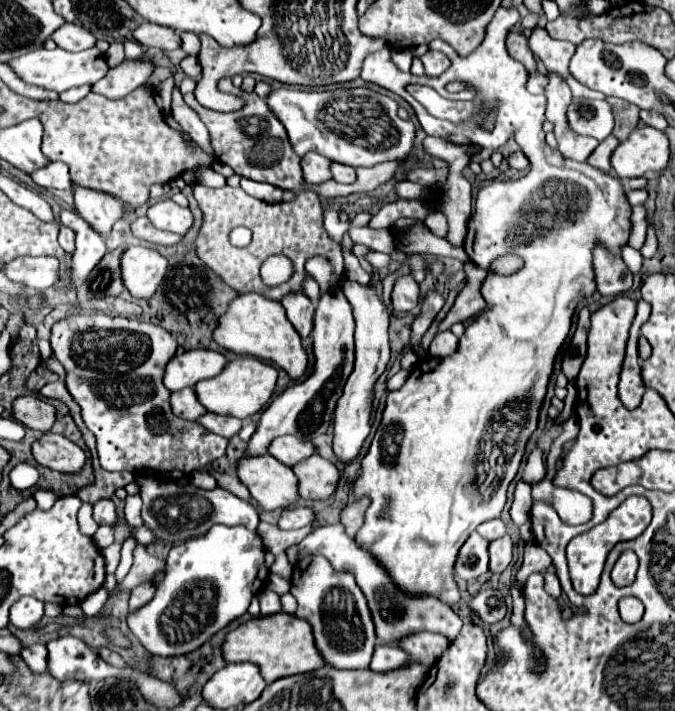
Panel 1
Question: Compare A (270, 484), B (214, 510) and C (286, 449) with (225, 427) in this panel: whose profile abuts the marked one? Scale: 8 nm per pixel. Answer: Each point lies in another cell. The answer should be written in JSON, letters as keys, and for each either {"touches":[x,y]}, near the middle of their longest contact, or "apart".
{"A":"apart","B":"apart","C":"apart"}

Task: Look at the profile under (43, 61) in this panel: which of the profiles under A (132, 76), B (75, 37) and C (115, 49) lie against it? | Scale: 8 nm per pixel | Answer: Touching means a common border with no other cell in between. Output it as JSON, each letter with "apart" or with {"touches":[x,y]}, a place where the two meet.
{"A":{"touches":[102,77]},"B":{"touches":[73,50]},"C":{"touches":[106,61]}}

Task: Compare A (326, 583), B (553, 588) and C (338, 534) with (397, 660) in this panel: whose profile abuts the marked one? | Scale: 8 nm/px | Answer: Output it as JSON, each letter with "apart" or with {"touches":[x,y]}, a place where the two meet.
{"A":{"touches":[372,654]},"B":"apart","C":{"touches":[385,643]}}

